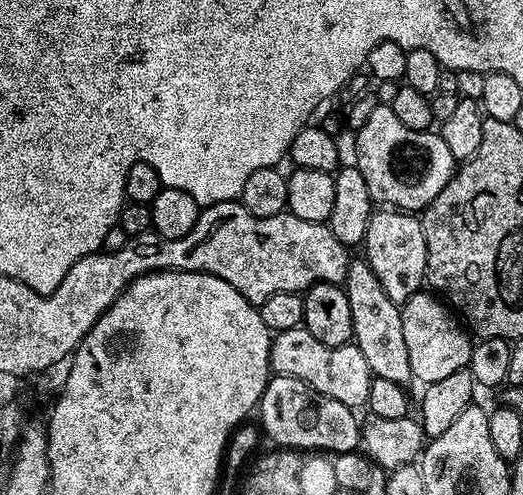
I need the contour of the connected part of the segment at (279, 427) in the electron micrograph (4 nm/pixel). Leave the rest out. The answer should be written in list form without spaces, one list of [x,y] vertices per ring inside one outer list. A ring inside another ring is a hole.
[[[271,376],[266,390],[262,393],[262,399],[256,406],[257,416],[262,416],[260,429],[275,441],[274,445],[285,447],[290,451],[321,451],[326,455],[337,455],[340,453],[352,453],[360,445],[360,421],[355,410],[348,408],[344,403],[336,403],[336,399],[328,399],[328,395],[320,395],[310,385],[305,385],[295,377]]]

